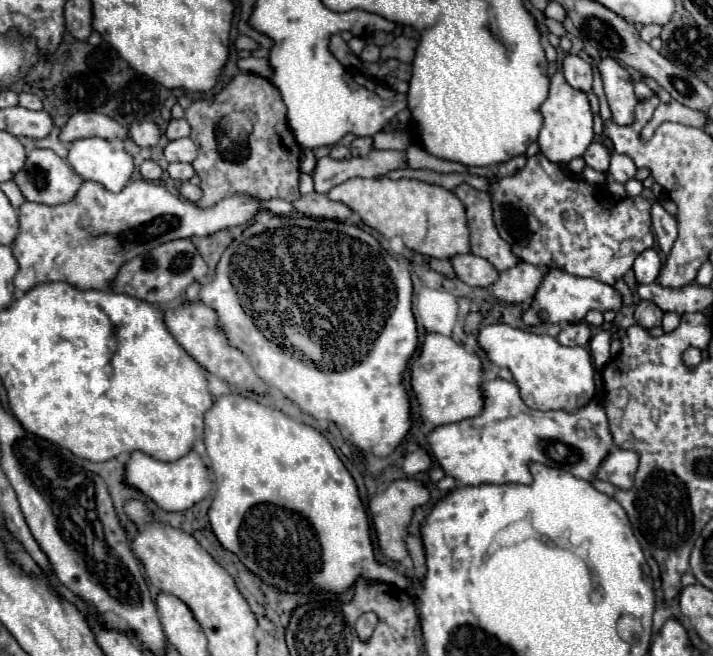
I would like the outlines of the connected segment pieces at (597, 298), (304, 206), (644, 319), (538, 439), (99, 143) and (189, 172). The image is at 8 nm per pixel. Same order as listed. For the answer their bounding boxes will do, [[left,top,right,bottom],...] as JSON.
[[522,268,622,326],[292,194,350,220],[634,300,662,328],[426,380,612,486],[66,138,134,192],[168,162,196,180]]

